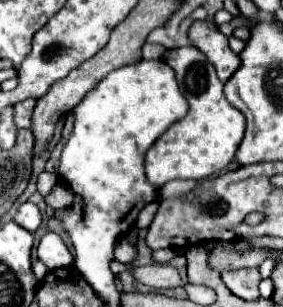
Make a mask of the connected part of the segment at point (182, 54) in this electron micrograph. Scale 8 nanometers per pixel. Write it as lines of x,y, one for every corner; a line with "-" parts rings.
197,47
171,49
165,51
161,59
175,71
177,85
189,103
189,113
181,121
173,123
151,145
145,155
145,173
147,179
157,187
173,179
201,181
219,173
231,163
245,133
245,115
227,101
215,67

